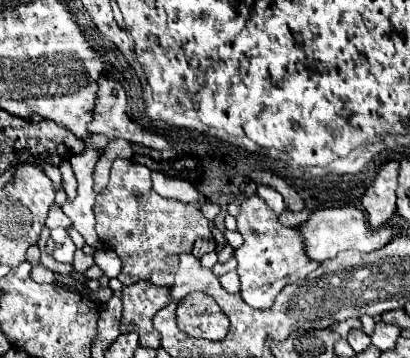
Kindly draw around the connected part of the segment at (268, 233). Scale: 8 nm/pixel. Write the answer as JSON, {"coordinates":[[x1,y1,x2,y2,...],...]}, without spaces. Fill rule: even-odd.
{"coordinates":[[251,196,241,202,237,230,243,236,243,246,235,250,235,258,239,264,237,272,241,280,241,298,251,308,269,308,269,304,275,302,275,296,285,284,293,284,317,268,317,262,309,260,305,254,305,244,299,228,281,224,279,216,259,196]]}

